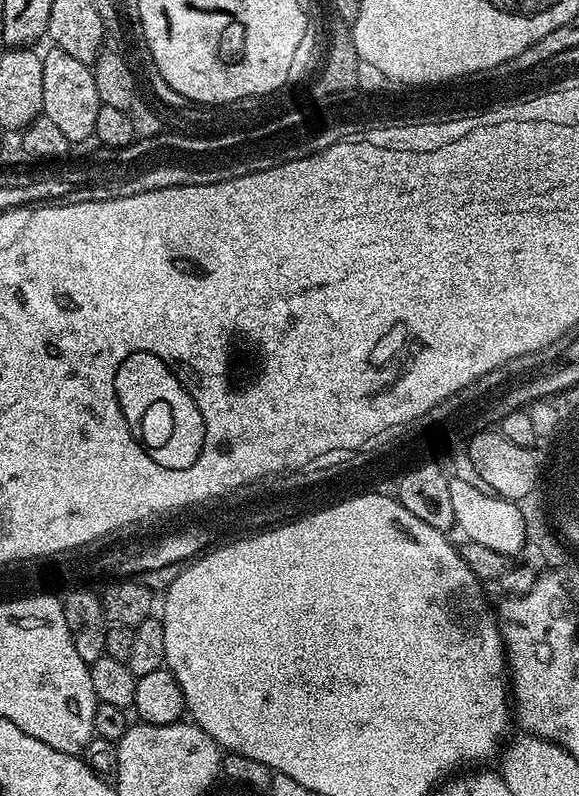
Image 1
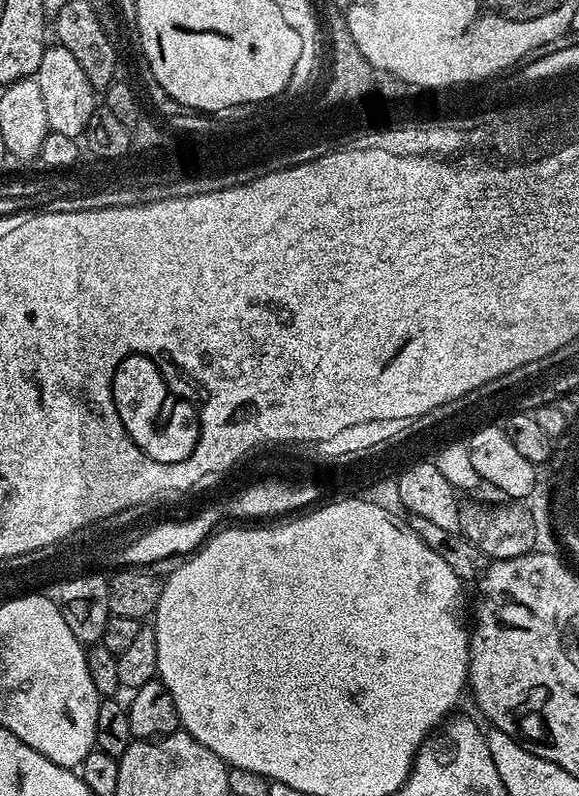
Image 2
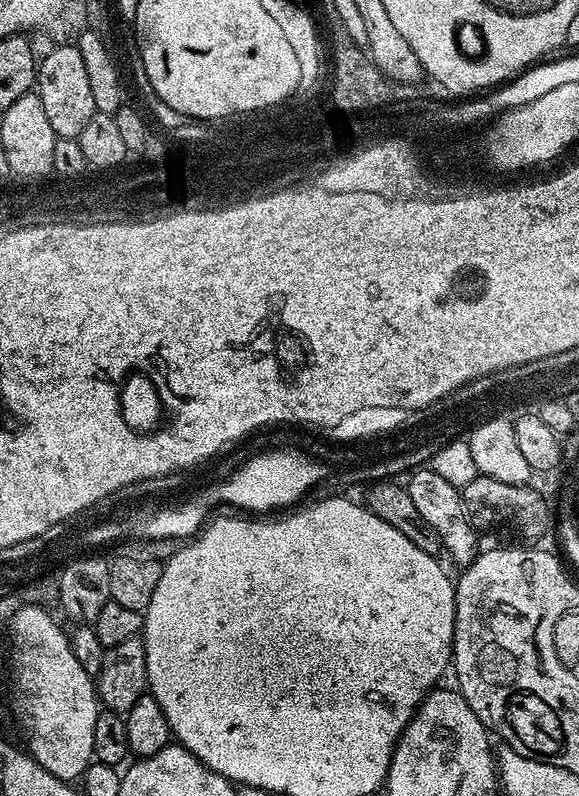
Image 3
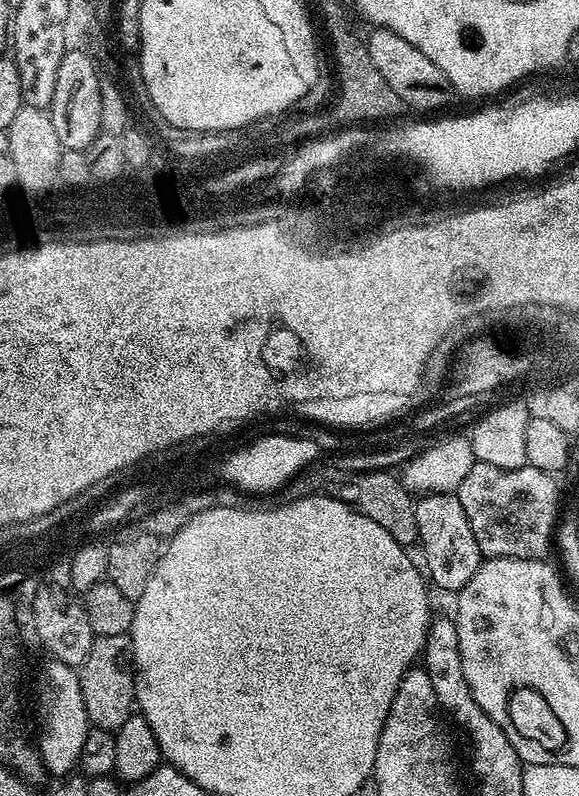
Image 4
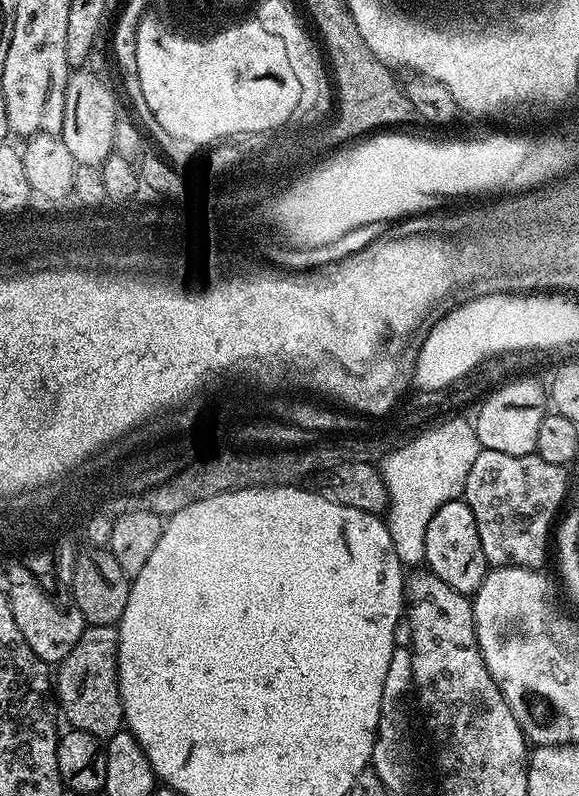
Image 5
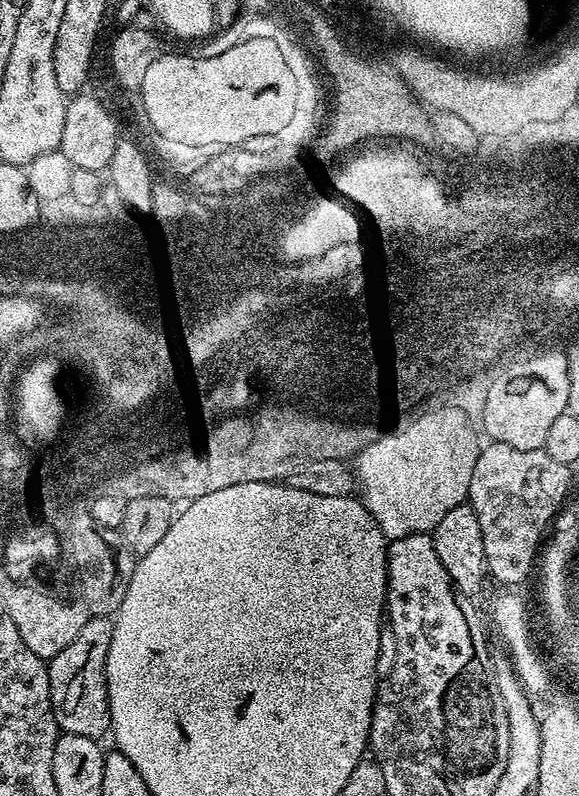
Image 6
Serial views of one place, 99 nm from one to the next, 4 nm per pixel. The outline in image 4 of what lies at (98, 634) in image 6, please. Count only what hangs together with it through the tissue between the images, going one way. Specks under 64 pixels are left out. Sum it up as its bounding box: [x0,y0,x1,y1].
[78,635,136,733]

